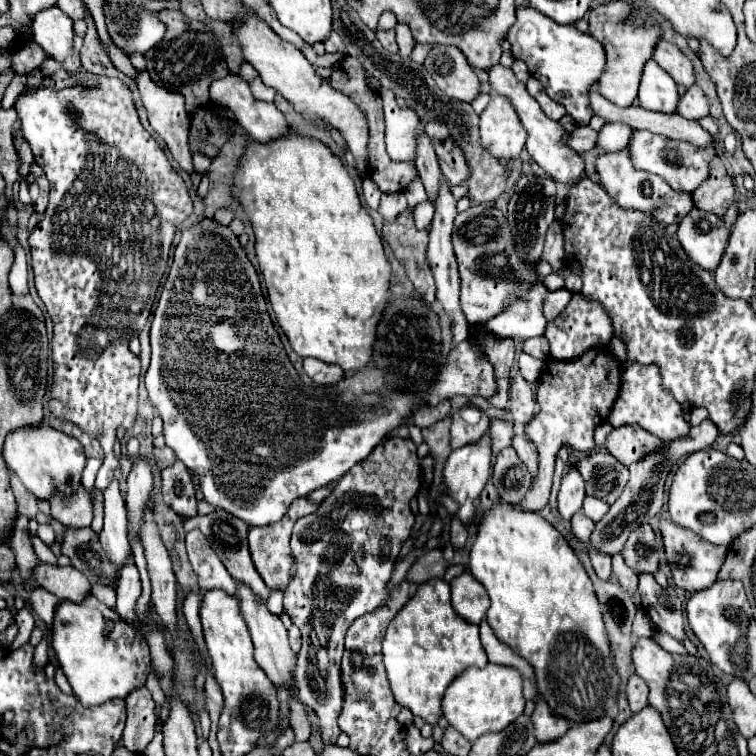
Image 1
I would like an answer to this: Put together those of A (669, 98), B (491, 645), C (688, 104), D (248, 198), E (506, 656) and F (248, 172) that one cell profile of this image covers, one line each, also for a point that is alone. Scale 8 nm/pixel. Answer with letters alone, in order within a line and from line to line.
A
B E
C
D F

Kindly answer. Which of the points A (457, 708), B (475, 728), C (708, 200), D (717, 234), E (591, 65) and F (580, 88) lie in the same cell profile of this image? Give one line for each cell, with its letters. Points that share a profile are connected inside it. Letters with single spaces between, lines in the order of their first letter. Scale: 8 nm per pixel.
A B
C
D
E F

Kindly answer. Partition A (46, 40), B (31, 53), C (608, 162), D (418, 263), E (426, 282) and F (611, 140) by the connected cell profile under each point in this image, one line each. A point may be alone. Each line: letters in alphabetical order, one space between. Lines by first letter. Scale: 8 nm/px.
A
B
C
D E
F

